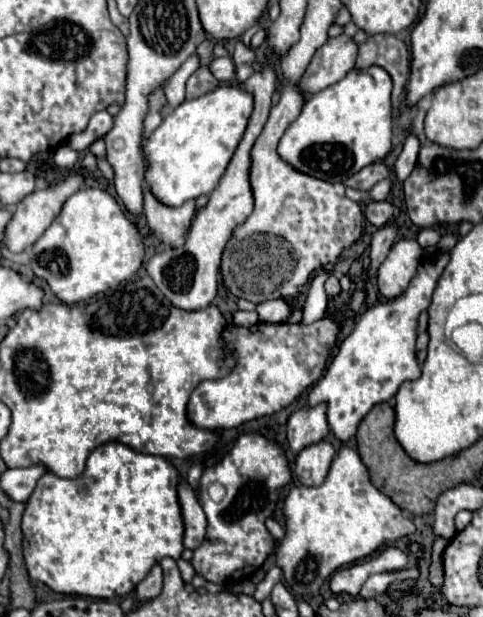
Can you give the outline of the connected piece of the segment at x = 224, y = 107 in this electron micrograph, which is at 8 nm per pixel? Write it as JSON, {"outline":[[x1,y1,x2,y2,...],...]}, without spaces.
{"outline":[[220,85,166,113,144,145,146,185,150,193,168,207,180,207,190,199,212,193,242,139,250,113,250,93,234,85]]}

